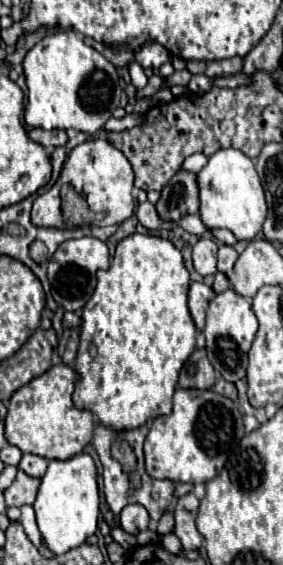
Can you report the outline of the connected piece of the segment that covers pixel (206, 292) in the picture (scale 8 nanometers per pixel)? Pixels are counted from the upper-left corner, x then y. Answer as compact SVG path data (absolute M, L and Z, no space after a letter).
M192 283L190 285L190 293L188 293L188 307L192 313L192 319L196 323L196 329L202 331L204 329L204 317L206 317L206 309L210 299L214 297L214 289L204 285L204 283Z

